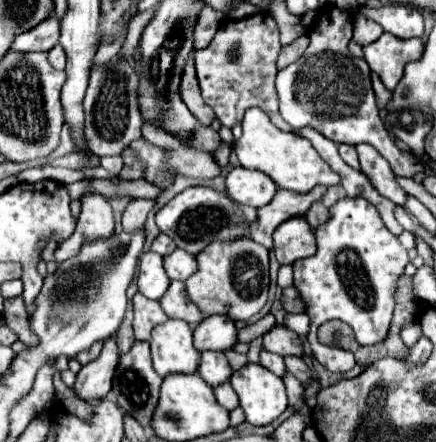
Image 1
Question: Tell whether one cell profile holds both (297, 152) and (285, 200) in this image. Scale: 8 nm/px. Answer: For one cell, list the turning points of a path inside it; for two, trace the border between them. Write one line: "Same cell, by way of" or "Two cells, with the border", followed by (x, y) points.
Two cells, with the border (277, 188), (306, 193), (317, 185), (326, 185), (327, 187)

